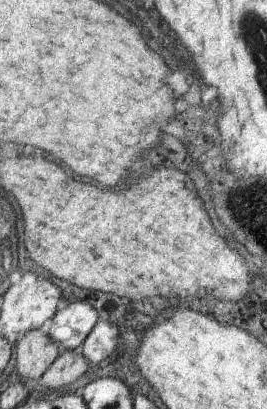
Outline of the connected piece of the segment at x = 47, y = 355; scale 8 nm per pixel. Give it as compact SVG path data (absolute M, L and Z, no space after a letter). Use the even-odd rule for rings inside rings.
M46 329L34 330L17 344L16 368L19 375L29 379L28 383L38 383L60 356L60 346L56 345Z

